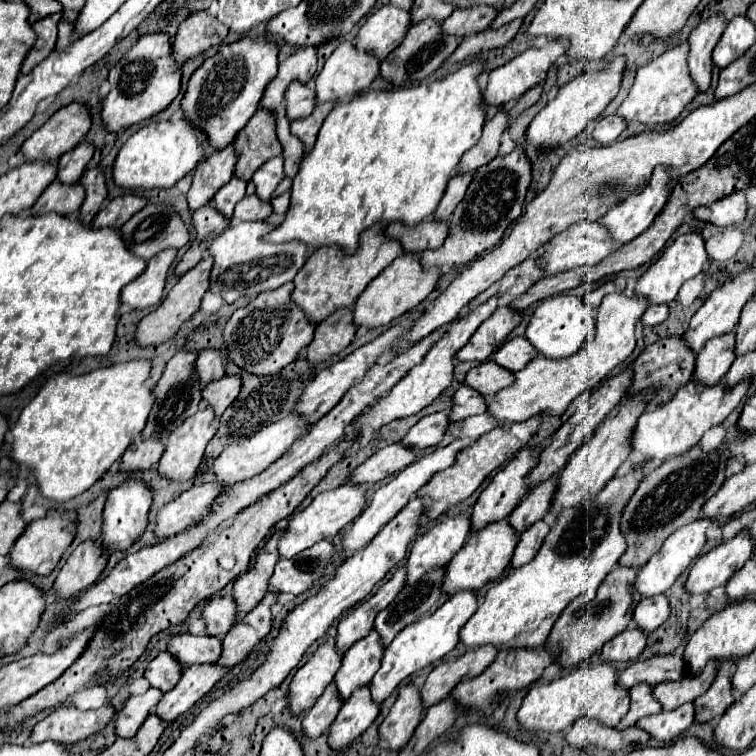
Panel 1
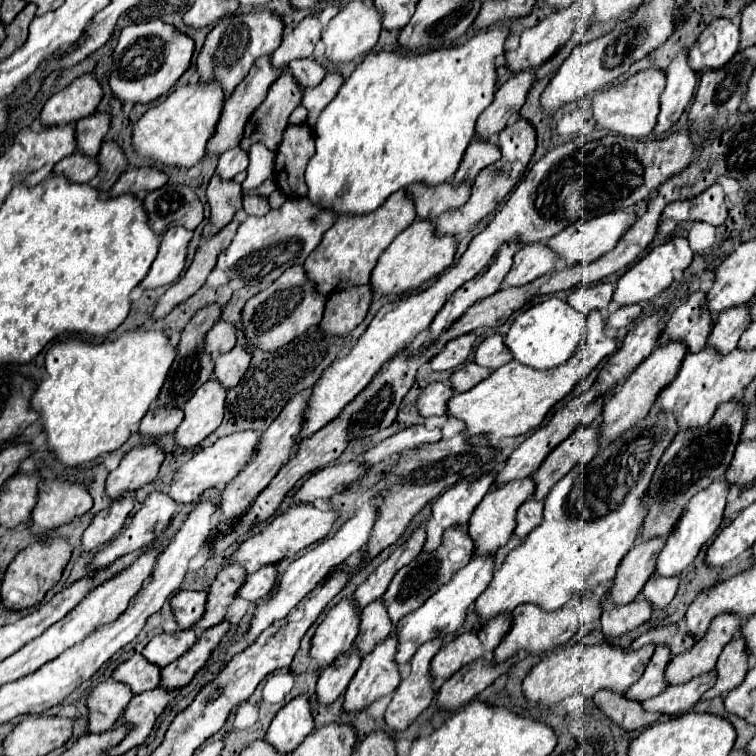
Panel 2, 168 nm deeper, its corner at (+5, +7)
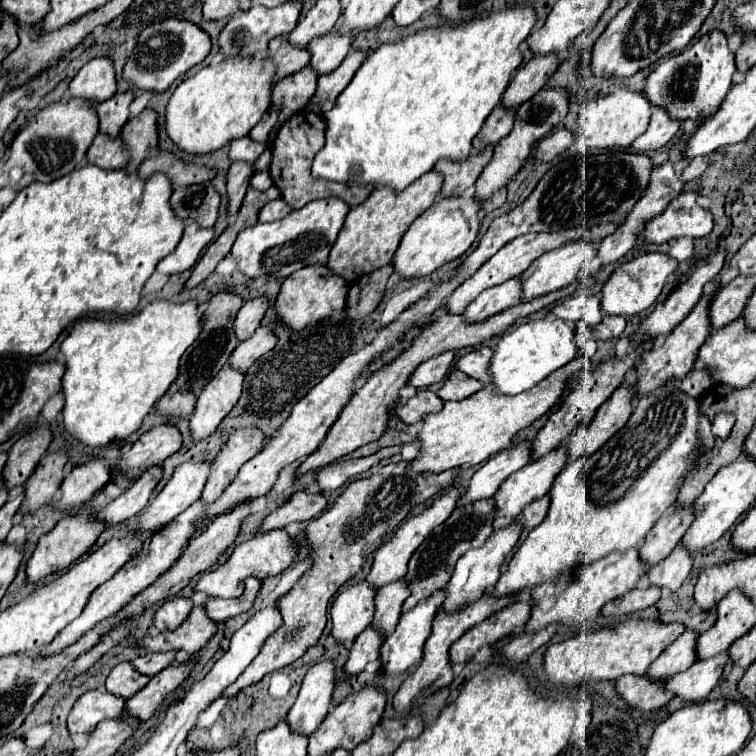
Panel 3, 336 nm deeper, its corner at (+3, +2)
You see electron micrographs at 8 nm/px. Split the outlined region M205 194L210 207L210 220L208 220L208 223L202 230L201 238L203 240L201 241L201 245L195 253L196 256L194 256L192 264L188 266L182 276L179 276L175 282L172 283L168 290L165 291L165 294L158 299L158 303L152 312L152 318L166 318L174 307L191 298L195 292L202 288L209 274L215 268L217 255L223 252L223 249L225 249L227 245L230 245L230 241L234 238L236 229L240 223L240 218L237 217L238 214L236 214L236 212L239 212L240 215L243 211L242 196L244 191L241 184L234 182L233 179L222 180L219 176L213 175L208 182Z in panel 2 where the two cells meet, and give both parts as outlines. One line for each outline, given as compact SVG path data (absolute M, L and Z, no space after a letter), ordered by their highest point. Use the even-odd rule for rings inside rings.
M213 175L206 188L206 200L210 209L210 220L202 230L201 238L209 239L235 219L239 212L242 214L242 196L244 191L241 184L234 180L222 180Z
M236 217L232 219L230 224L222 228L221 232L201 241L192 264L188 266L182 276L179 276L172 283L168 290L165 291L165 294L158 299L158 303L152 312L152 318L166 318L174 307L191 298L195 292L202 288L209 274L215 268L217 255L223 252L227 245L230 245L239 223L240 218Z

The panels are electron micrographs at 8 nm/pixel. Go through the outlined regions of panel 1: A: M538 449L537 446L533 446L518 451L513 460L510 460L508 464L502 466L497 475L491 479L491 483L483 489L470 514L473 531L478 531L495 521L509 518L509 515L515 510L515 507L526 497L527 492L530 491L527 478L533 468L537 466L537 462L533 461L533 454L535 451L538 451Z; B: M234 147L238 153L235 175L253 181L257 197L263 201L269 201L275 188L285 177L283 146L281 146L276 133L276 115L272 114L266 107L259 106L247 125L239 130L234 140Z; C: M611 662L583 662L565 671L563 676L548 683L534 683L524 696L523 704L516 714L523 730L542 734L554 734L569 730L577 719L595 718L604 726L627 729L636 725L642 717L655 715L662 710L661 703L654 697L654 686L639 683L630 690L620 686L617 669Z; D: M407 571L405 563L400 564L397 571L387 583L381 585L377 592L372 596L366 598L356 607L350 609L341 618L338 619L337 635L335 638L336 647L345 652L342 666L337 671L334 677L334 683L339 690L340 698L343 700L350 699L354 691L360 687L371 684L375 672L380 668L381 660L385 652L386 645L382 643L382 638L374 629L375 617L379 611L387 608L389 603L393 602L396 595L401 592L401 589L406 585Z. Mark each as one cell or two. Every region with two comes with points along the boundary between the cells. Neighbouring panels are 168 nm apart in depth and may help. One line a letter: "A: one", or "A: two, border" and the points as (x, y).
A: one
B: two, border (281, 155), (278, 154), (269, 158), (251, 175), (251, 179)
C: two, border (630, 690), (628, 708), (615, 725), (616, 727)
D: two, border (373, 629), (359, 638), (346, 652)

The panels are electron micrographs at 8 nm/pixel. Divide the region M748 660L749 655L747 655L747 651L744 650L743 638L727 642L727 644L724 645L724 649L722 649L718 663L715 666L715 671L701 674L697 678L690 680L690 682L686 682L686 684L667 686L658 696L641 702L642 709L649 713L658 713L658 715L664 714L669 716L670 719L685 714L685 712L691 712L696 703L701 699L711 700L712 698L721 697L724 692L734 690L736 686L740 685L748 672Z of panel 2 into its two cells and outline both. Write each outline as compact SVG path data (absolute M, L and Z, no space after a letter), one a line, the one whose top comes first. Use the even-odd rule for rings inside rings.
M743 638L727 642L715 666L716 683L704 692L702 700L721 697L724 692L734 690L746 677L749 655L744 650Z
M710 671L693 678L686 684L667 686L658 696L641 702L642 709L649 713L664 714L670 719L685 714L685 712L691 712L696 703L701 700L702 694L716 683L716 679L716 672Z

